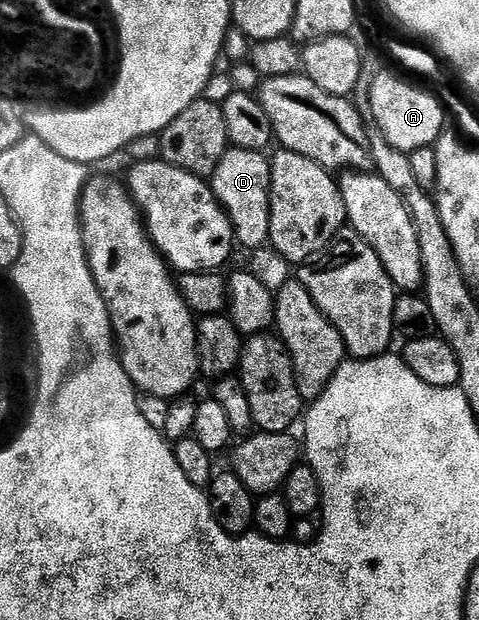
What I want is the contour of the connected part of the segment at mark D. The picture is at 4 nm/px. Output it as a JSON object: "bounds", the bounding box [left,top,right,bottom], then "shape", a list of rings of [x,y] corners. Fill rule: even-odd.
{"bounds":[212,147,270,248],"shape":[[[231,147],[216,166],[212,187],[234,227],[235,241],[246,248],[265,245],[270,238],[270,160],[261,151]]]}

